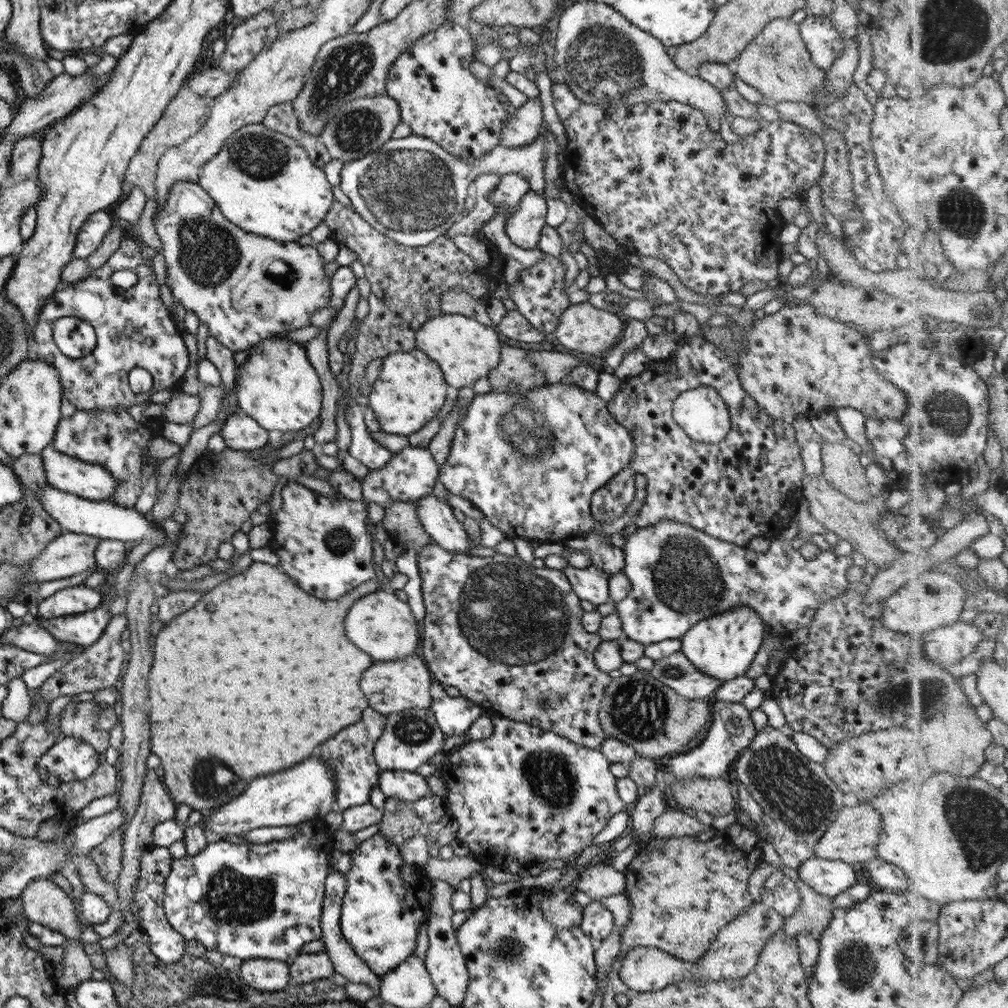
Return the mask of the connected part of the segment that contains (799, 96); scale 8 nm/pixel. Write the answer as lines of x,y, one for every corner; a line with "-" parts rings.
790,17
774,18
771,22
768,22
748,43
747,46
732,60
731,68
735,76
740,78
745,84
749,84
756,91
759,91
767,100
767,102
804,102
808,105
813,105
812,98
814,94
825,84
825,71
819,70
812,62
805,48
805,43
801,40
798,24
793,23

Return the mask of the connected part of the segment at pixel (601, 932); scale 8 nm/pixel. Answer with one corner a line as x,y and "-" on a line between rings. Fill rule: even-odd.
591,901
582,908
580,929
592,942
607,938
611,934
613,924
612,914
598,901

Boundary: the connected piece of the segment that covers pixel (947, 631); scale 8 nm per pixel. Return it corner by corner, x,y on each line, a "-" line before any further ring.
958,621
935,631
923,634
926,640
925,656
943,667
953,666
965,656
973,654
983,639
981,628
975,623

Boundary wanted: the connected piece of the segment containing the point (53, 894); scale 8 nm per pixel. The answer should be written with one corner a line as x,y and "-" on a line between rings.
36,877
27,882
18,899
22,900
24,917
28,921
59,932
66,943
82,941
72,900
46,877

